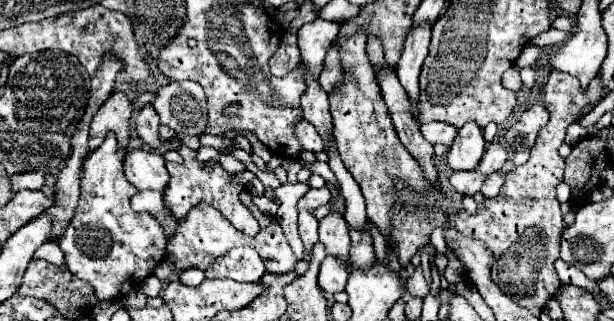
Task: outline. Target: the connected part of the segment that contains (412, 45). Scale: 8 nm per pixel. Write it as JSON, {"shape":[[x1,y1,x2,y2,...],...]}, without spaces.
{"shape":[[413,23,413,27,405,37,401,59,395,67,397,77,411,99,415,117,417,117,417,97,419,97,419,71,429,53,429,39,431,39,431,23]]}

